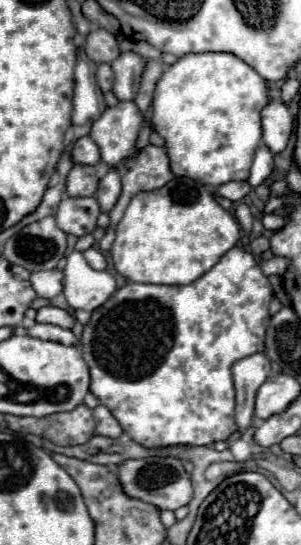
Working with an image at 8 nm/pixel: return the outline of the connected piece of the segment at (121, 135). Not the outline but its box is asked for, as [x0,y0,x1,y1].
[91,102,143,166]

